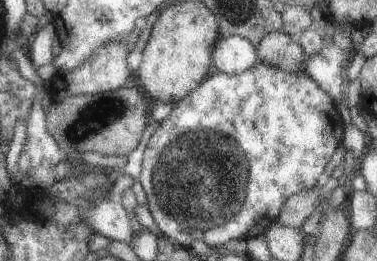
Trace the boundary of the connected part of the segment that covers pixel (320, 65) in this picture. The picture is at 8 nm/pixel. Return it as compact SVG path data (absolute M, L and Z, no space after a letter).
M324 44L316 54L306 60L304 72L336 105L342 100L343 69L351 60L353 51L341 50L335 44Z

